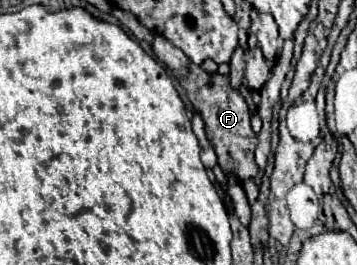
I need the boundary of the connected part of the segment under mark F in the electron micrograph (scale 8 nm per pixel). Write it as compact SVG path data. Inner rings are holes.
M159 34L153 40L153 52L157 54L159 60L163 60L173 70L173 74L181 80L181 86L187 90L191 104L195 106L197 112L201 112L201 116L205 120L207 138L217 152L219 166L223 168L223 172L225 174L231 172L239 180L257 176L257 166L255 166L255 156L253 156L255 146L257 146L257 134L253 132L251 122L249 122L249 106L247 106L245 98L241 96L241 92L231 86L229 76L219 74L219 72L215 72L215 74L205 72L201 66L193 64L183 54L183 50L173 46L171 42L167 42L167 38L163 38Z

